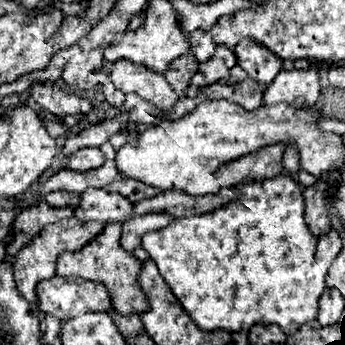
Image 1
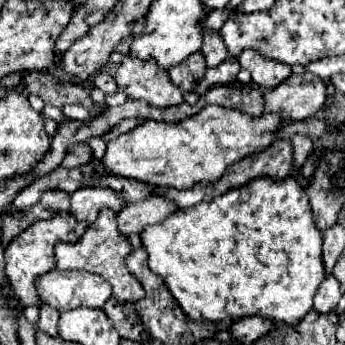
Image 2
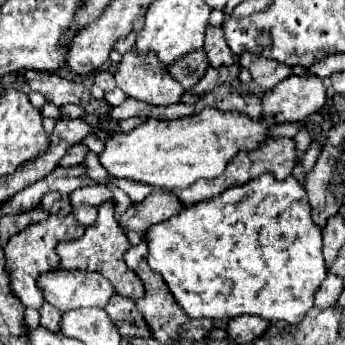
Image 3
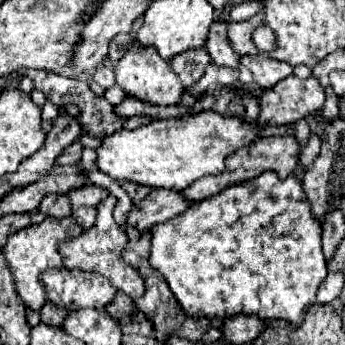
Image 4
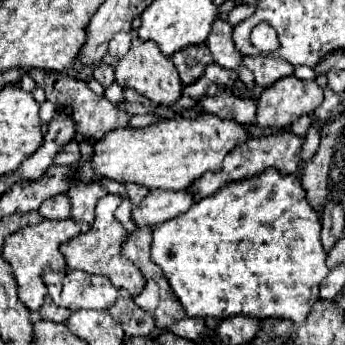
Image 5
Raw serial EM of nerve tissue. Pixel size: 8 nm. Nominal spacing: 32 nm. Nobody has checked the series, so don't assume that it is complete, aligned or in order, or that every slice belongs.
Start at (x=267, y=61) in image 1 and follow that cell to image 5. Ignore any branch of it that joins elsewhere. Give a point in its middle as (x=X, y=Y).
(x=267, y=72)

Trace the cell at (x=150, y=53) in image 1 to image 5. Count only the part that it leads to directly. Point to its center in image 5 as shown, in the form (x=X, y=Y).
(x=184, y=18)

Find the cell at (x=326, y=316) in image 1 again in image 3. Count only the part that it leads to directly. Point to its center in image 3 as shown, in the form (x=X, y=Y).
(x=328, y=293)

